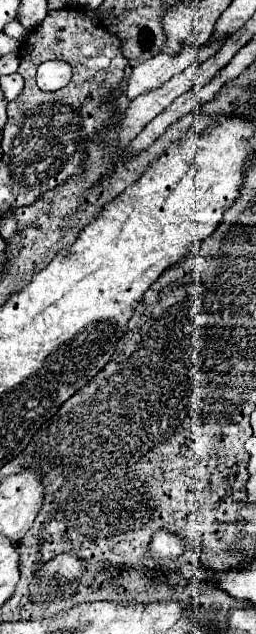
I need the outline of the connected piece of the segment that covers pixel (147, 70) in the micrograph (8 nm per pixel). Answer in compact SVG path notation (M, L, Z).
M215 39L215 41L211 41L211 45L205 43L201 51L197 51L195 47L189 47L189 45L183 45L175 55L161 51L159 55L151 57L149 61L145 61L133 69L129 85L127 85L127 97L135 99L141 93L151 91L153 87L159 87L161 83L171 79L175 73L183 71L189 63L199 61L199 59L205 61L207 57L211 57L221 45L223 45L223 41Z

